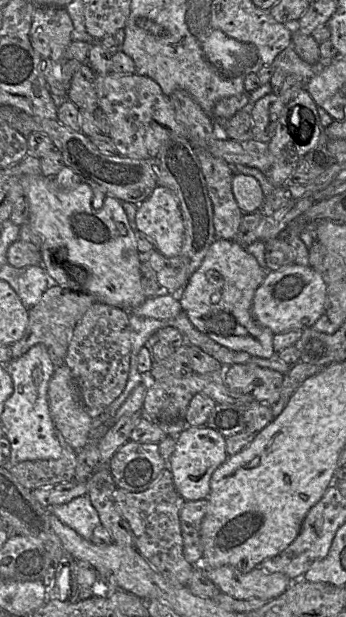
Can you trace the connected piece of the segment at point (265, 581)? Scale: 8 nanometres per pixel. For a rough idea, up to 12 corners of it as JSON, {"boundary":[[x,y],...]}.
{"boundary":[[255,567],[204,569],[219,590],[239,600],[270,601],[293,581]]}

